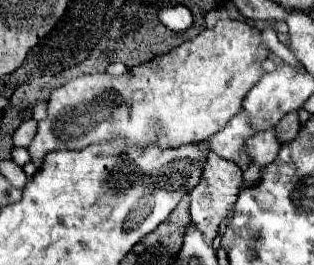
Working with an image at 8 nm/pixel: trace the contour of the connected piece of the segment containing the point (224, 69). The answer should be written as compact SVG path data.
M223 19L165 57L155 57L145 67L129 69L121 77L93 73L71 79L51 91L49 115L39 121L37 135L29 145L31 161L41 163L47 153L59 149L83 149L101 141L119 143L123 137L137 147L155 141L161 147L207 141L241 111L243 97L265 73L261 63L267 57L269 49L263 45L259 29L245 21Z

